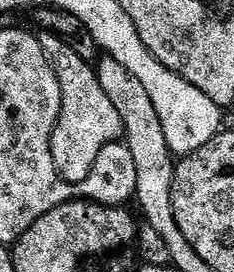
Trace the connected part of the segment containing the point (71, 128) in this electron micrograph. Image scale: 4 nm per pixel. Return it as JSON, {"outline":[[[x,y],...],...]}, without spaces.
{"outline":[[[40,32],[38,39],[61,87],[61,111],[51,140],[53,163],[66,181],[83,181],[90,177],[97,155],[101,155],[107,145],[116,144],[123,137],[121,115],[117,115],[117,107],[109,103],[109,95],[101,91],[98,72],[83,61],[73,47],[52,33]]]}

